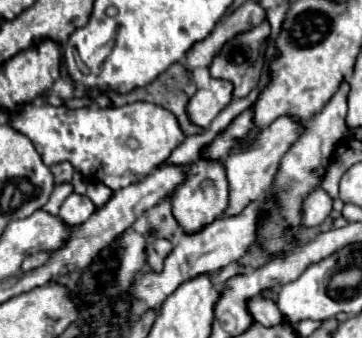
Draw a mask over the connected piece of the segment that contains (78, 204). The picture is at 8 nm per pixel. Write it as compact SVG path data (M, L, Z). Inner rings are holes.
M72 193L72 195L68 195L68 199L62 203L58 217L60 217L64 223L68 223L68 225L80 225L80 223L88 221L94 211L96 211L96 207L94 207L94 203L90 201L88 195Z

